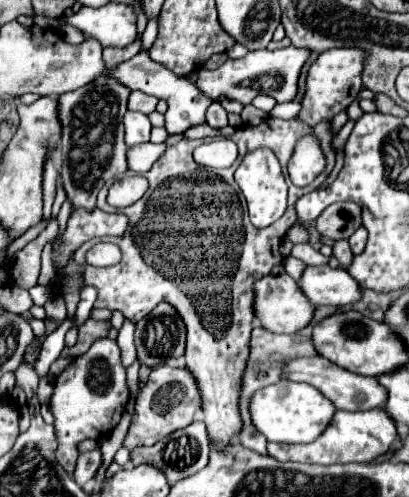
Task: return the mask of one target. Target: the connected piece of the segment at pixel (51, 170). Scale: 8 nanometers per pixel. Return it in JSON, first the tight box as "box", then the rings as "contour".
{"box":[43,154,59,220],"contour":[[[47,154],[45,164],[43,164],[43,220],[51,218],[51,206],[55,200],[55,182],[57,182],[59,172],[55,170],[51,156]]]}

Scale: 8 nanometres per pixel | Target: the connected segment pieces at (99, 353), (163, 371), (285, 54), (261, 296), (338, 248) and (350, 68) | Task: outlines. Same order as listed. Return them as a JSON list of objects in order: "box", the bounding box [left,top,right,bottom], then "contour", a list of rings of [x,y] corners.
[{"box":[51,340,129,474],"contour":[[[97,340],[89,352],[79,356],[61,376],[55,378],[55,392],[51,396],[51,410],[55,416],[55,428],[59,438],[57,460],[67,474],[75,470],[77,444],[87,438],[103,440],[121,420],[121,414],[129,402],[129,386],[125,366],[121,364],[121,352],[115,340]]]},{"box":[123,366,201,450],"contour":[[[157,366],[153,368],[143,392],[137,398],[133,420],[123,440],[123,446],[127,450],[133,450],[137,446],[151,446],[159,442],[163,436],[189,426],[195,420],[199,410],[201,410],[201,396],[191,372],[187,372],[185,368],[175,370],[169,366]]]},{"box":[197,46,311,106],"contour":[[[287,46],[287,48],[279,48],[279,50],[255,50],[239,60],[227,60],[221,66],[221,76],[219,76],[219,70],[201,68],[197,74],[197,86],[209,96],[227,94],[229,98],[241,102],[243,106],[247,106],[257,94],[273,96],[277,100],[277,104],[291,102],[297,96],[299,74],[301,74],[301,68],[307,62],[309,54],[311,54],[311,50],[295,48],[295,46]]]},{"box":[253,264,313,334],"contour":[[[283,264],[275,266],[267,276],[255,280],[255,304],[253,304],[253,314],[259,320],[261,328],[275,332],[275,334],[295,334],[303,326],[307,326],[313,318],[313,304],[299,292],[295,280],[283,272]]]},{"box":[333,240,353,268],"contour":[[[337,240],[337,242],[333,244],[333,256],[341,262],[343,268],[347,268],[347,266],[351,264],[351,258],[353,258],[351,248],[349,248],[349,242],[347,242],[347,240]]]},{"box":[299,48,365,126],"contour":[[[333,48],[327,50],[323,54],[319,54],[319,58],[315,60],[315,64],[309,70],[307,76],[307,92],[303,96],[303,110],[299,114],[299,118],[303,122],[307,122],[309,126],[315,126],[321,120],[327,120],[331,116],[335,116],[337,112],[345,110],[361,92],[363,84],[361,84],[361,70],[363,70],[363,60],[365,60],[365,52],[359,48]]]}]

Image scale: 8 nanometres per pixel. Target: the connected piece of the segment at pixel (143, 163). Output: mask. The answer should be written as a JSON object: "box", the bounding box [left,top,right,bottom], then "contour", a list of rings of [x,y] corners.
{"box":[129,144,165,174],"contour":[[[139,144],[137,148],[129,148],[129,170],[143,174],[151,168],[151,164],[165,152],[165,144]]]}

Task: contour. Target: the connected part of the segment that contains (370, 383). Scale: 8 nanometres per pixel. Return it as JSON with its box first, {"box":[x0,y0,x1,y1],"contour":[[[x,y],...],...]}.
{"box":[283,356,387,410],"contour":[[[305,356],[305,358],[293,358],[283,366],[283,378],[291,382],[305,382],[313,388],[317,388],[325,398],[329,398],[335,408],[339,410],[373,410],[373,408],[385,408],[387,392],[379,386],[375,378],[357,376],[349,370],[337,368],[333,362],[329,362],[323,356]]]}

